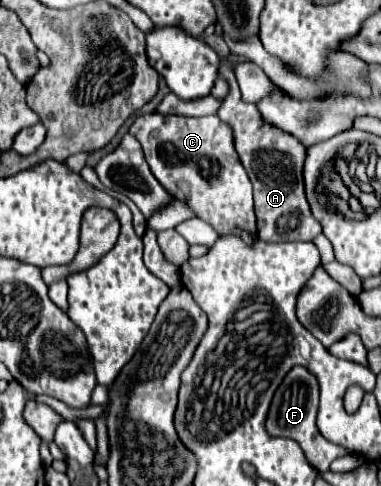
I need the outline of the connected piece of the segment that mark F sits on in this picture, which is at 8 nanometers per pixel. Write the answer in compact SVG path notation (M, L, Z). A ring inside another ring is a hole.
M294 366L286 374L286 378L278 386L278 390L276 390L276 394L270 402L270 410L268 410L268 416L266 416L266 430L268 430L270 436L296 440L300 444L300 448L304 450L304 456L306 456L310 466L314 466L316 470L328 470L332 460L348 454L348 450L338 446L338 444L328 442L318 432L316 414L318 414L318 382L306 368Z

